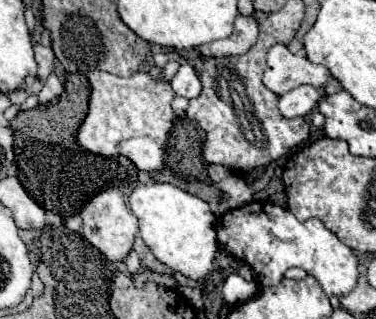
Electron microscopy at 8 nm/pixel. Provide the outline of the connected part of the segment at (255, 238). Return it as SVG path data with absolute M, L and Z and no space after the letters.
M253 201L227 211L217 225L217 241L225 251L251 265L263 287L279 283L289 267L305 269L319 281L327 295L347 295L357 283L357 257L347 245L327 231L319 219L301 223L291 211L273 203Z

